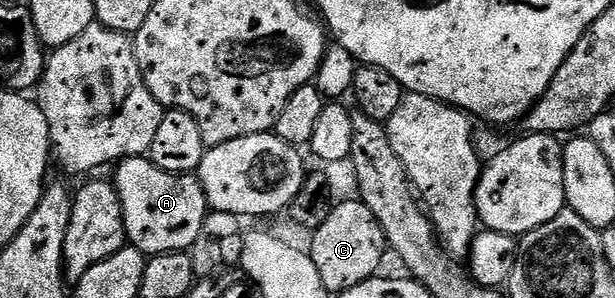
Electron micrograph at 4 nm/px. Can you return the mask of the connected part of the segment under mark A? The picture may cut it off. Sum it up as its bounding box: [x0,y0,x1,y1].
[114,156,210,258]

